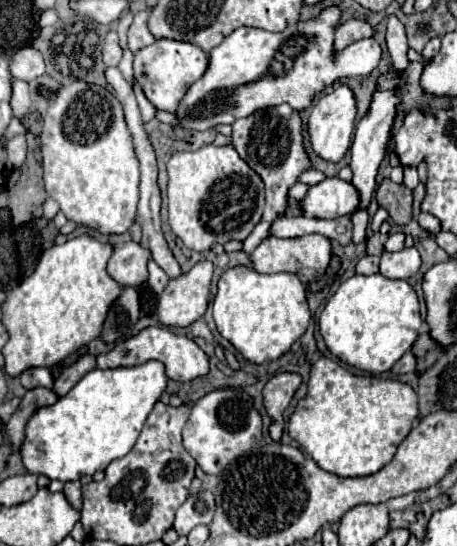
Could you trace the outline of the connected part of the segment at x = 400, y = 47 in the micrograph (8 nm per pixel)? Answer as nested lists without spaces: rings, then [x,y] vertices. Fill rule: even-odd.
[[[390,16],[388,18],[388,32],[386,32],[386,42],[388,42],[388,50],[392,56],[392,64],[398,70],[404,70],[408,66],[408,58],[406,58],[406,32],[404,32],[404,24],[396,18]]]

